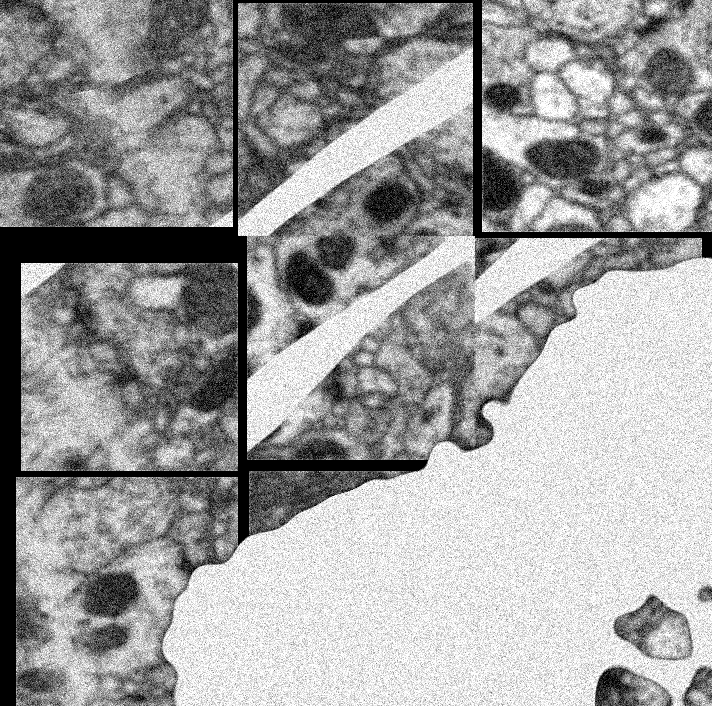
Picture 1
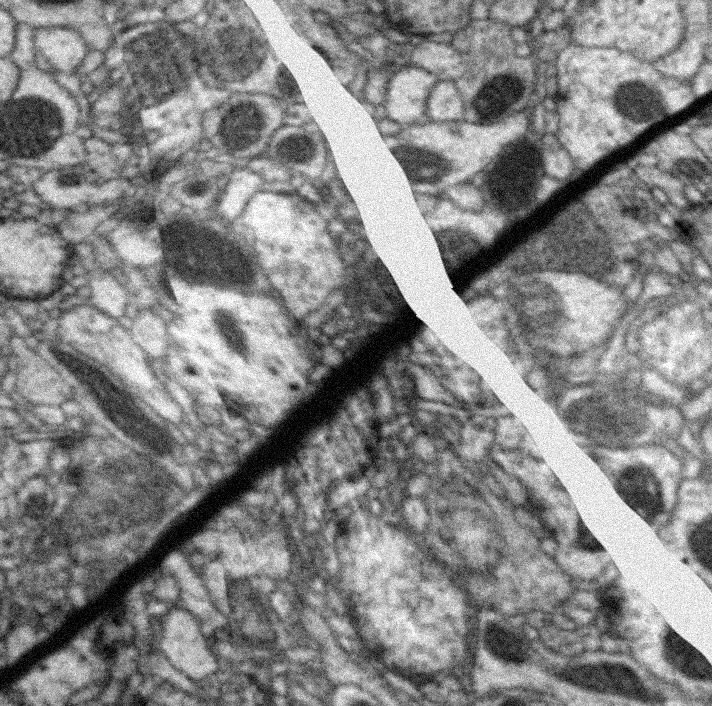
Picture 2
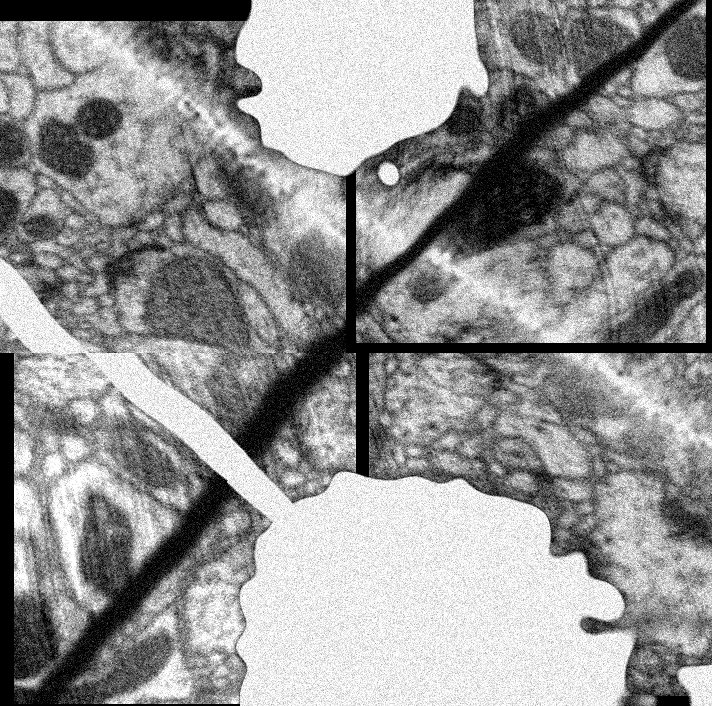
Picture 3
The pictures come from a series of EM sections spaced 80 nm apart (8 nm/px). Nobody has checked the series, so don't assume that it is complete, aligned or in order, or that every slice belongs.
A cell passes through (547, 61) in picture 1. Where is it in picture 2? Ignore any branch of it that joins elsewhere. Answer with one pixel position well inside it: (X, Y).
(443, 60)

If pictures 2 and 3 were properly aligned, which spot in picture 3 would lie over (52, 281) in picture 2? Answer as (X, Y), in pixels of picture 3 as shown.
(671, 206)

